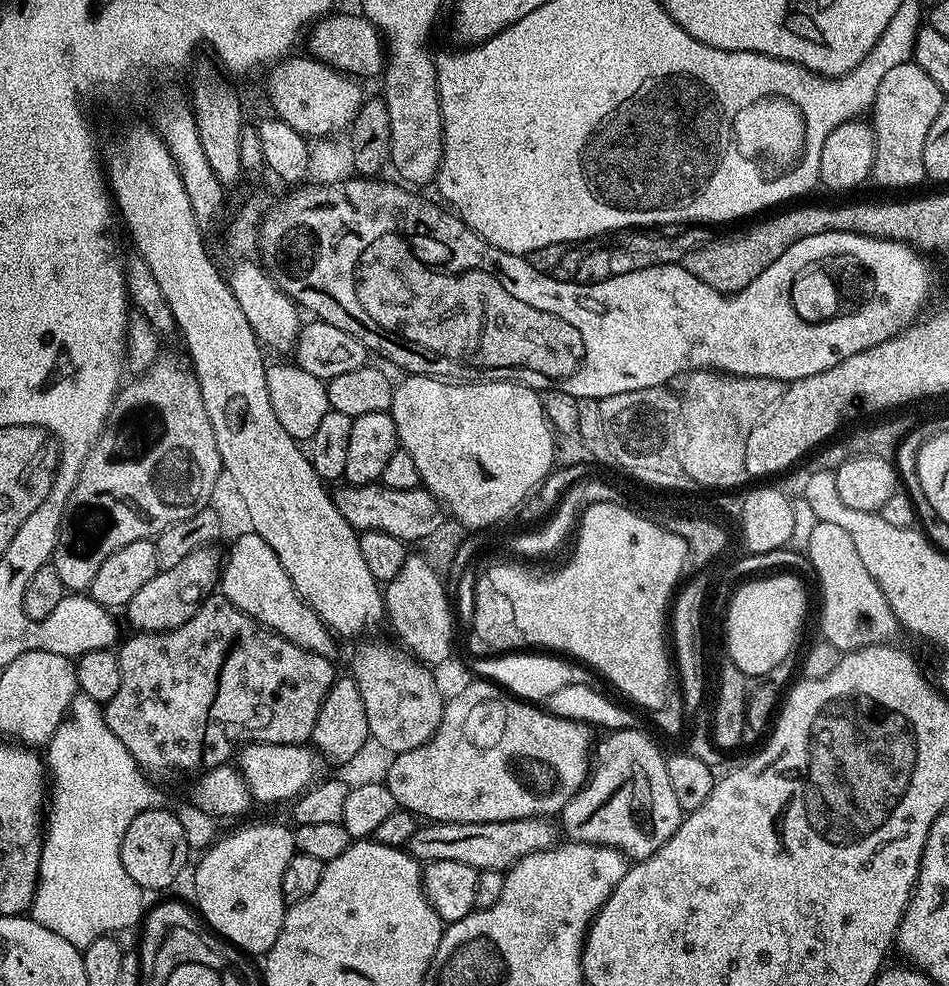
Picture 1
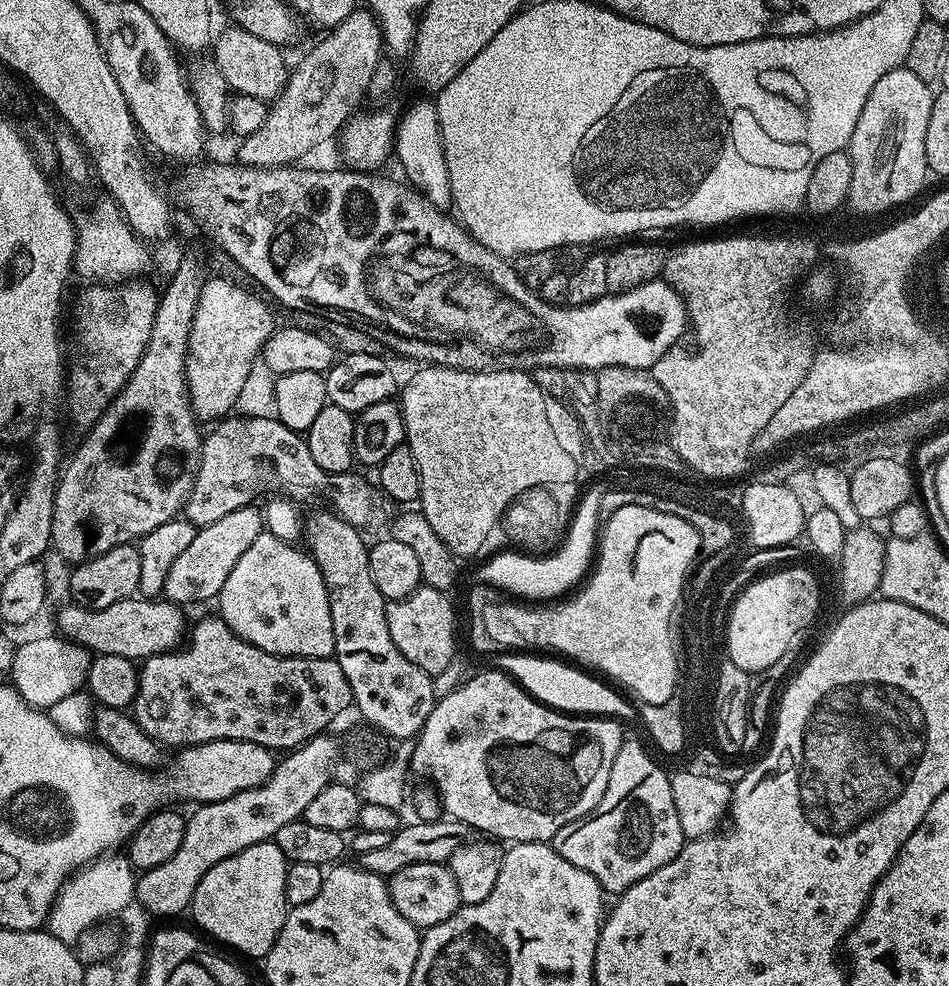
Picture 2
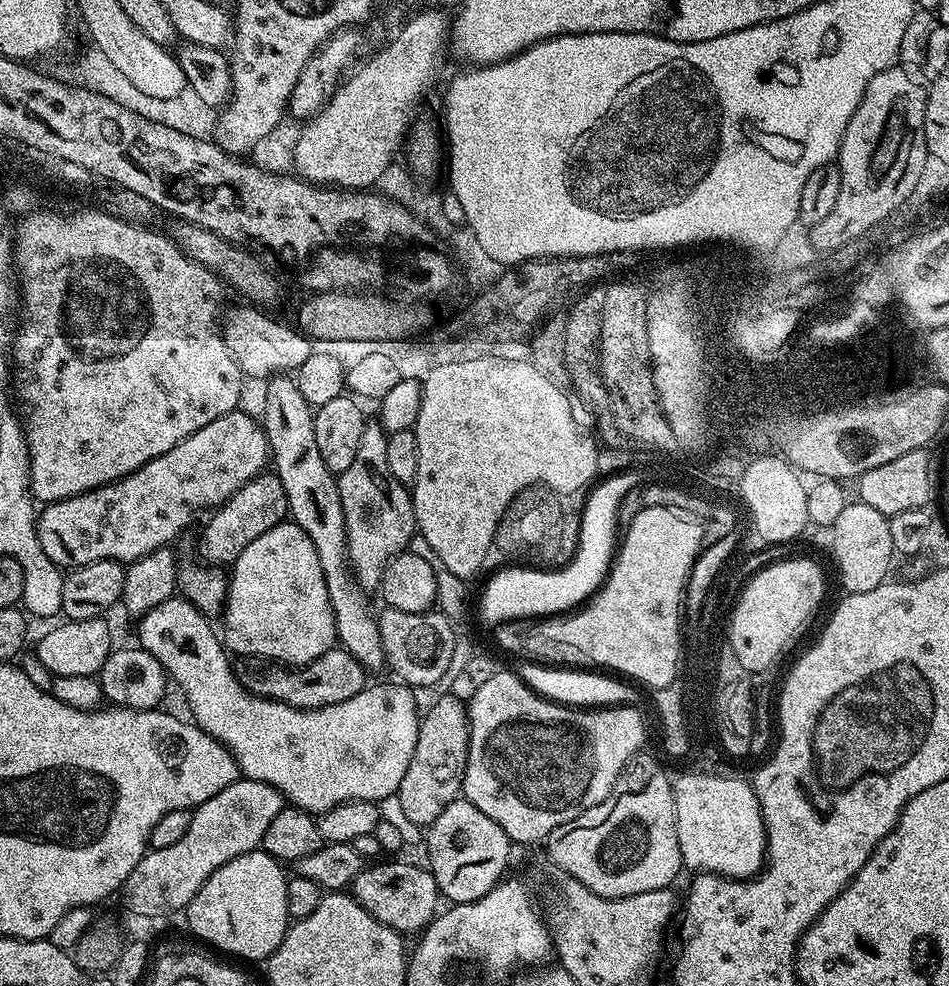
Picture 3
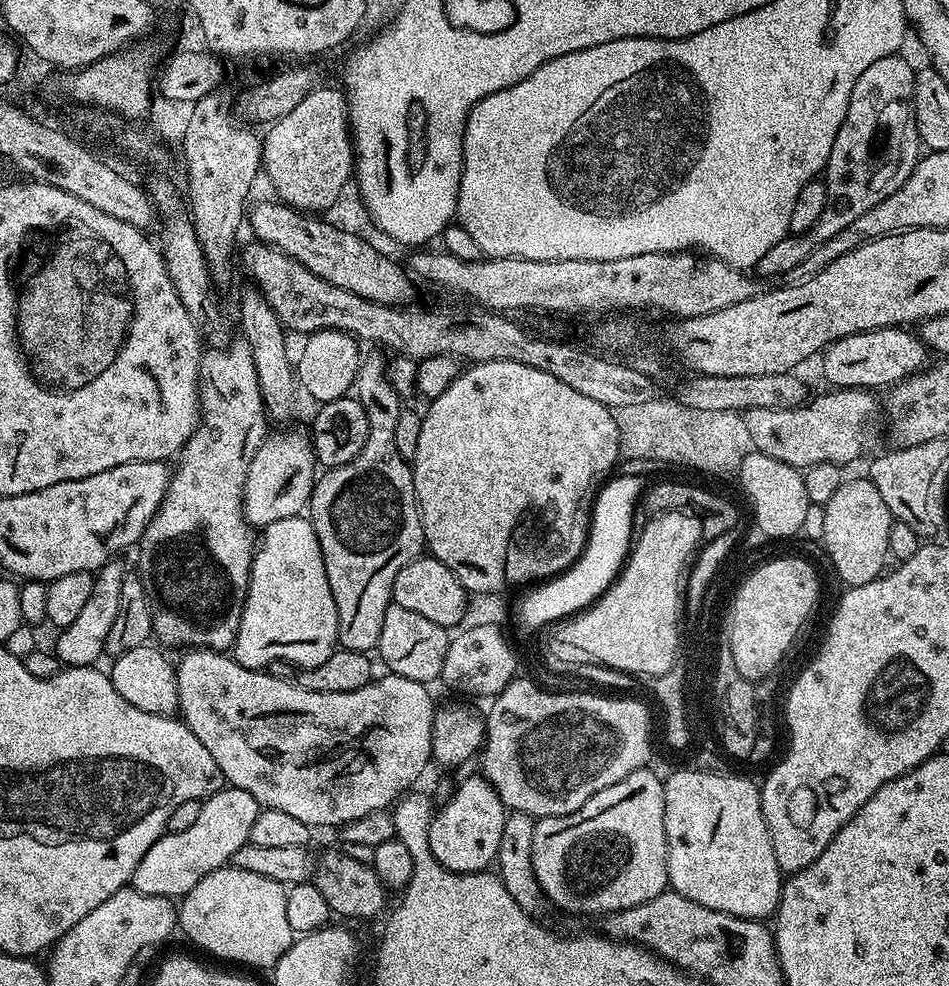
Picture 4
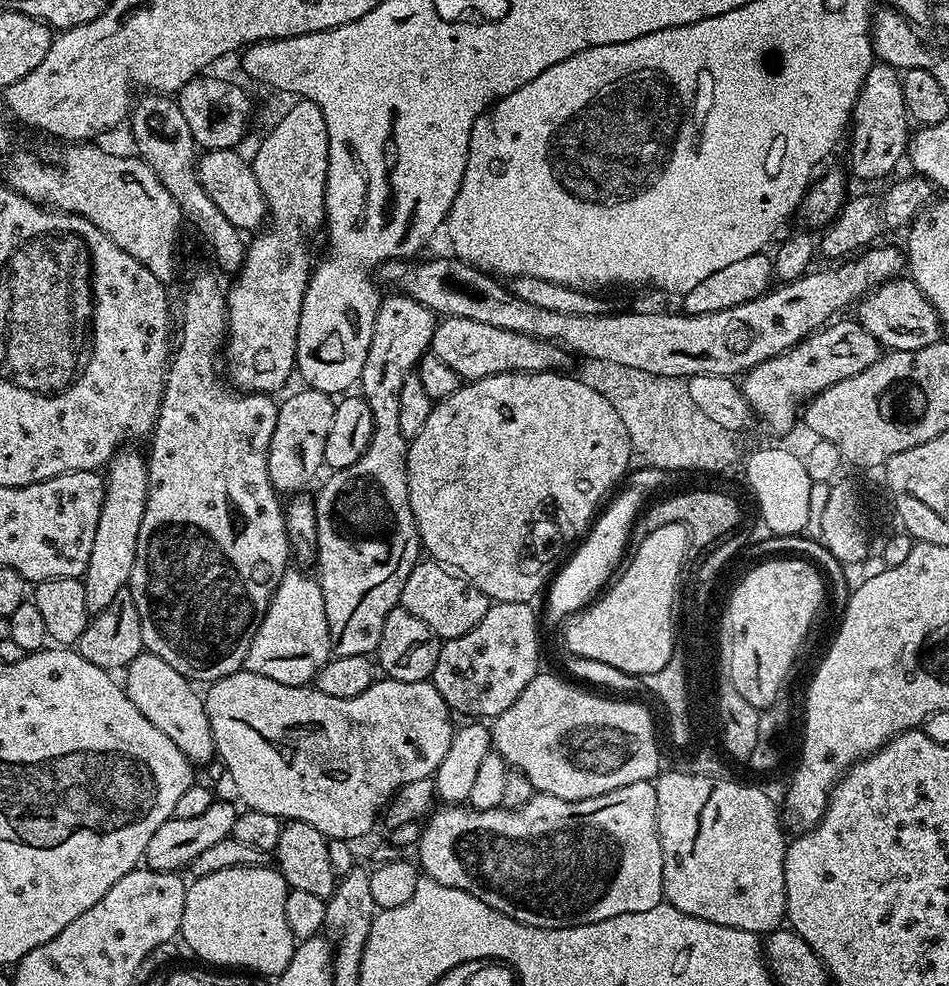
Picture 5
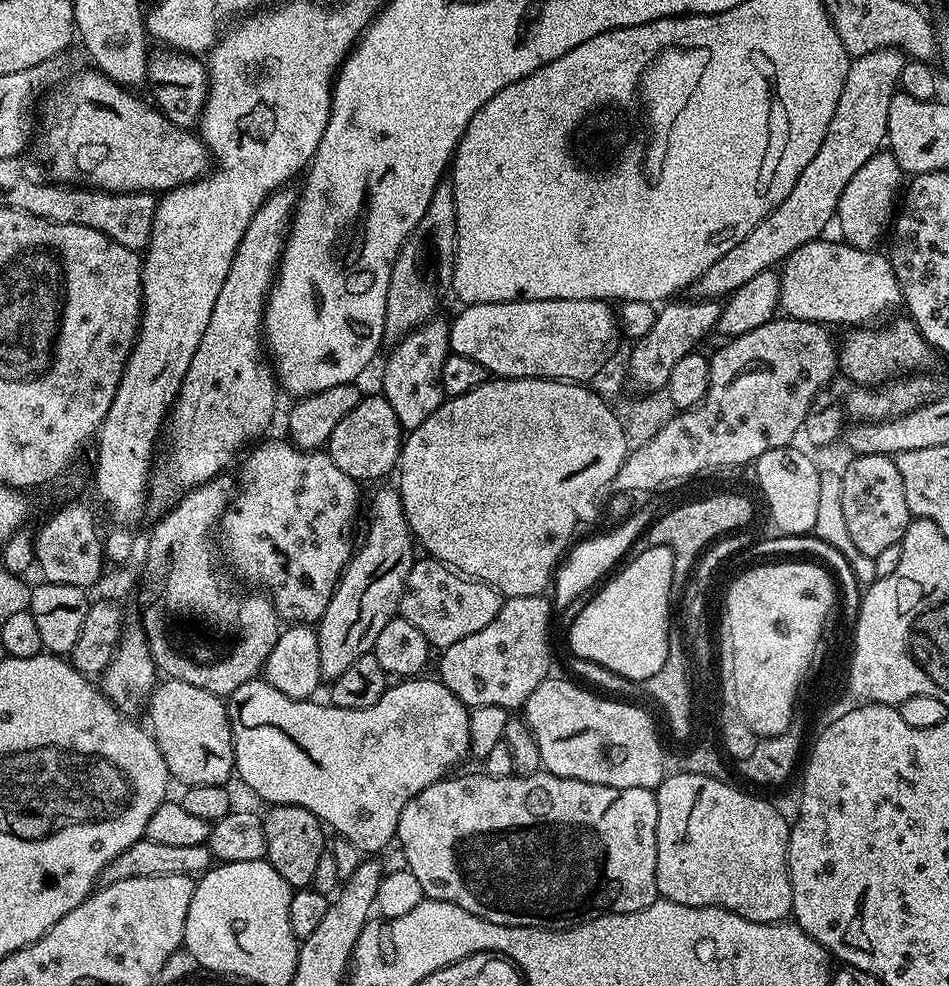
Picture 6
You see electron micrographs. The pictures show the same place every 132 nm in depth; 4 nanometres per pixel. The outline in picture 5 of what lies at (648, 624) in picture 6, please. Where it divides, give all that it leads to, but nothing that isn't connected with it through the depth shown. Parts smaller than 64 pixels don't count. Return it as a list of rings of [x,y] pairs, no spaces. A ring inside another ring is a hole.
[[[684,524],[659,527],[635,547],[636,553],[633,554],[628,569],[615,577],[616,585],[612,584],[599,598],[569,615],[563,628],[565,627],[564,644],[574,655],[581,656],[584,660],[593,660],[596,664],[609,664],[620,672],[629,672],[635,678],[641,678],[652,671],[662,670],[671,658],[674,643],[672,607],[676,604],[676,591],[680,588],[680,571],[684,568],[684,559],[690,553],[690,533]]]

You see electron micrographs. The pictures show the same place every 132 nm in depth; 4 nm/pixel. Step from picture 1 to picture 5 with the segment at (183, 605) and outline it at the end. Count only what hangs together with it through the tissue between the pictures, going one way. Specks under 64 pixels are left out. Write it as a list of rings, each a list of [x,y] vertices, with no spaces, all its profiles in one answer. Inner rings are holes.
[[[301,387],[301,392],[288,396],[278,404],[278,422],[274,422],[274,438],[268,447],[268,473],[277,493],[296,494],[325,467],[326,434],[334,422],[337,401],[317,388]]]

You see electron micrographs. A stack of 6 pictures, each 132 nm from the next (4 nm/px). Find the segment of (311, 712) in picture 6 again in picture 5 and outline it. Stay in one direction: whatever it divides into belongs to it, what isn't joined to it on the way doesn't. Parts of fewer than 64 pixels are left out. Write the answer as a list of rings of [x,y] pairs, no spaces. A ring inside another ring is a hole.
[[[241,670],[207,685],[203,698],[206,714],[210,718],[210,730],[214,734],[216,756],[224,763],[224,768],[228,771],[237,794],[245,800],[245,805],[254,810],[262,810],[262,814],[279,816],[284,822],[290,820],[306,822],[314,826],[314,830],[333,840],[356,842],[359,836],[366,835],[375,826],[379,816],[381,819],[388,801],[396,795],[399,788],[410,782],[435,777],[438,766],[446,758],[446,750],[450,750],[454,731],[453,713],[442,698],[442,694],[438,694],[438,690],[431,682],[398,682],[380,678],[354,698],[330,698],[330,694],[322,694],[314,686],[286,686],[282,682],[274,682],[274,678],[262,678],[253,672]]]

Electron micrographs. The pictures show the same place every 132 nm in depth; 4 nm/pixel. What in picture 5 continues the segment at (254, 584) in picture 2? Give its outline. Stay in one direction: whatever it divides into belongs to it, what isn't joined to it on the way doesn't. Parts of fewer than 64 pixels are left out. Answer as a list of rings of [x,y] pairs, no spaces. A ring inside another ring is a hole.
[[[295,570],[285,572],[254,634],[254,642],[250,642],[250,650],[244,659],[244,668],[262,678],[274,678],[274,682],[282,682],[286,686],[308,686],[315,681],[318,670],[322,670],[322,666],[332,655],[330,630],[326,622],[326,602],[322,598],[319,579],[312,577],[311,580],[306,573]]]

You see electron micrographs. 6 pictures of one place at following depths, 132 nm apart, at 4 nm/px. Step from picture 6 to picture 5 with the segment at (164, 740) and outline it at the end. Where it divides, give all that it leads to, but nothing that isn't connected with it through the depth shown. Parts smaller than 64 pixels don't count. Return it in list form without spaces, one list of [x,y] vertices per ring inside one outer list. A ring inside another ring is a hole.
[[[147,650],[128,664],[126,675],[128,681],[123,681],[122,687],[128,693],[130,702],[134,702],[141,714],[154,722],[154,726],[158,726],[158,730],[162,730],[162,734],[166,734],[166,738],[170,738],[170,742],[174,742],[174,746],[178,746],[178,750],[182,750],[193,765],[200,766],[216,756],[216,743],[204,698],[199,691],[196,693],[197,685],[193,681],[178,674],[174,666],[162,662],[162,658]]]

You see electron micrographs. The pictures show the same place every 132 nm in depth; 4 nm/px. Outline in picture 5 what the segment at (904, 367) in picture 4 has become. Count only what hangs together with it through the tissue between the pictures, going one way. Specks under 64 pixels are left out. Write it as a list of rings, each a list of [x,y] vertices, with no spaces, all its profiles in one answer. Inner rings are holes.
[[[844,319],[825,324],[794,345],[789,352],[783,352],[743,373],[742,387],[748,405],[759,419],[760,416],[764,419],[770,431],[790,431],[792,423],[795,420],[797,423],[798,413],[805,402],[834,386],[834,382],[842,382],[842,378],[862,374],[866,366],[874,366],[874,362],[882,355],[879,342],[863,326],[856,323],[855,319]]]

